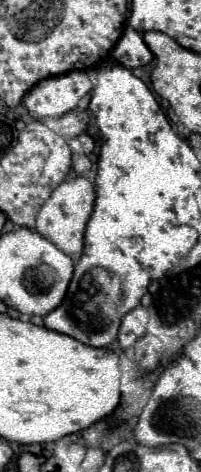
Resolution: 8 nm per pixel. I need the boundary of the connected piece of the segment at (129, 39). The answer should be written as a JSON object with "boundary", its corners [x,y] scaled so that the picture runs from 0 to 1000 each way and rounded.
{"boundary":[[[647,55],[617,64],[597,89],[567,97],[557,131],[597,131],[627,144],[697,144],[716,136],[736,136],[756,127],[756,110],[726,97],[706,72],[687,72],[677,64],[657,64]]]}

